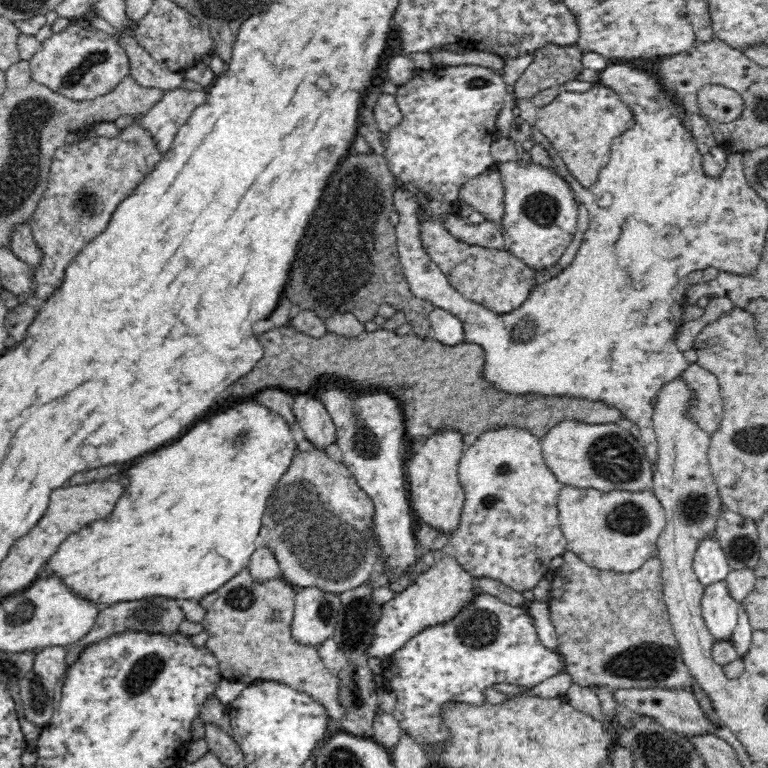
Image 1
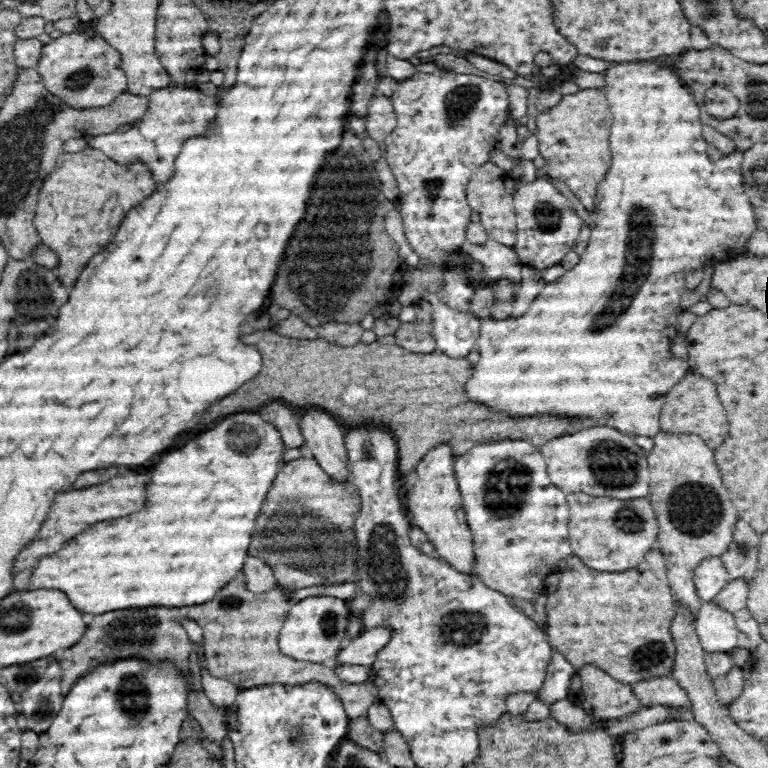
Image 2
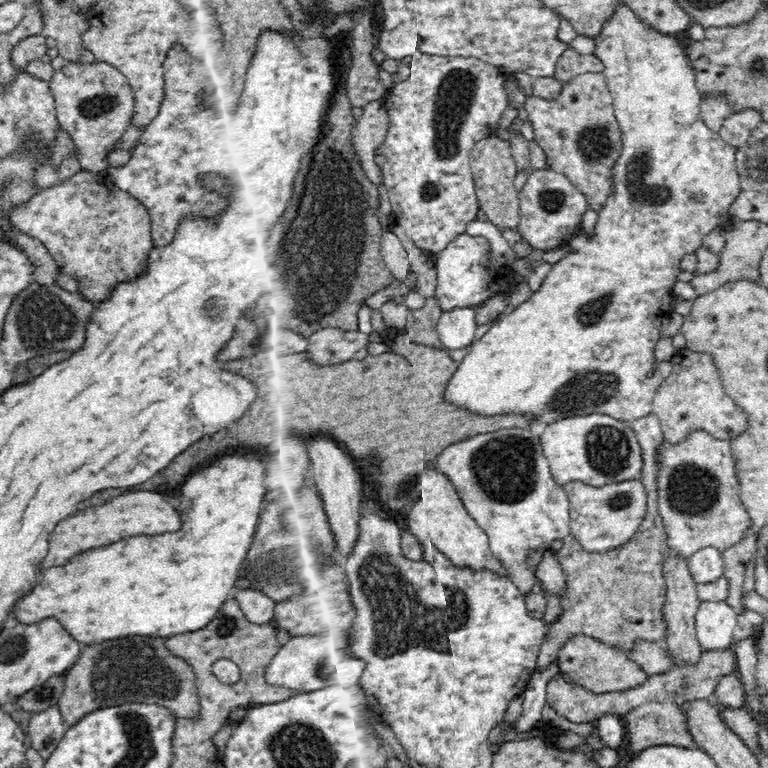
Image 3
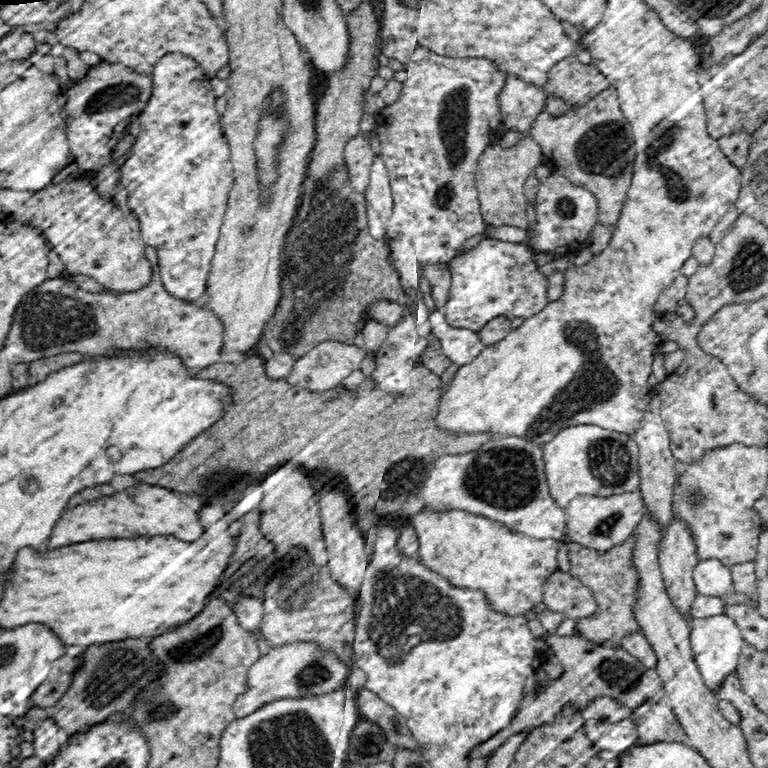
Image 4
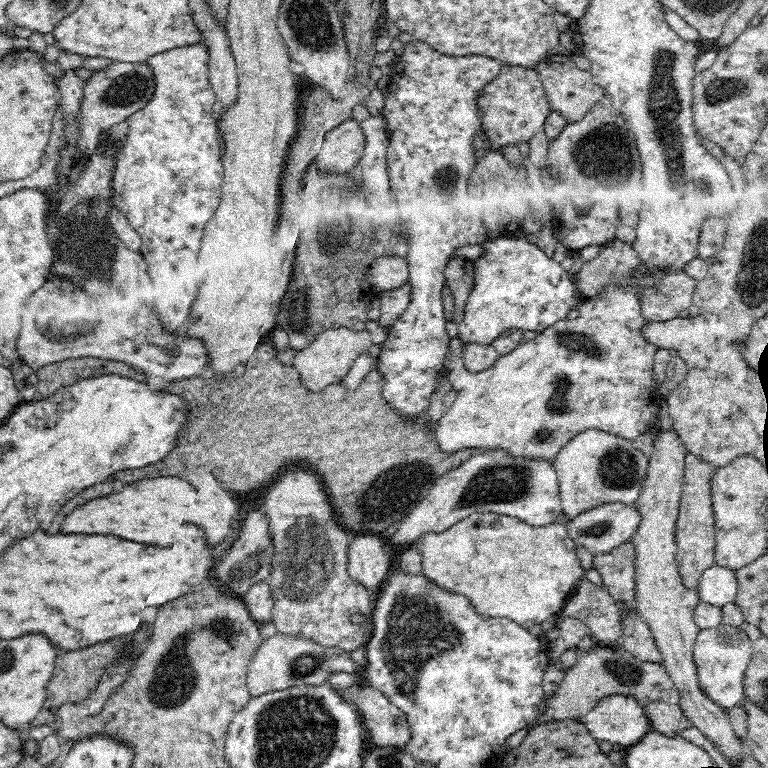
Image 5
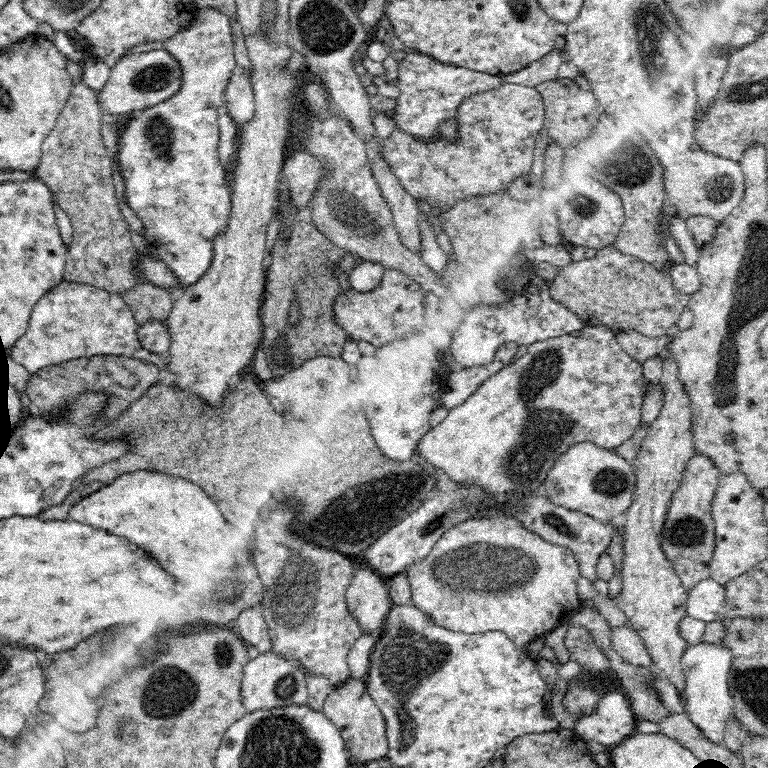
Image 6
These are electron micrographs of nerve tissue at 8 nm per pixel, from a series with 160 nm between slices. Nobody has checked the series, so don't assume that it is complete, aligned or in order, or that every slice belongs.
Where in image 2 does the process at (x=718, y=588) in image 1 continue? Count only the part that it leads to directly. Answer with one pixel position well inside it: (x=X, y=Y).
(x=716, y=627)

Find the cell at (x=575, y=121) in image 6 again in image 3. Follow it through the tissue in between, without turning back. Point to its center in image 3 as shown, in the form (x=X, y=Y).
(x=571, y=63)

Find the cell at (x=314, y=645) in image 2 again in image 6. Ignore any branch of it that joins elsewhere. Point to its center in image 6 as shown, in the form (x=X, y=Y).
(x=269, y=680)

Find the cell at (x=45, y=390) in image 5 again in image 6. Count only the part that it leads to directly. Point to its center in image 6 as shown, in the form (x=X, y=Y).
(x=127, y=379)

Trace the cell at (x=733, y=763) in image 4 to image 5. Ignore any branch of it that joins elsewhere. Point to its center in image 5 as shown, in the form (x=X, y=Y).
(x=662, y=601)

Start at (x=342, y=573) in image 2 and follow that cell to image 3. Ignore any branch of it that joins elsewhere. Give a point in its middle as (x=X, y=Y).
(x=286, y=564)

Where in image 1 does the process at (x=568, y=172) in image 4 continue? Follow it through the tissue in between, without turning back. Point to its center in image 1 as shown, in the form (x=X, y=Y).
(x=581, y=126)

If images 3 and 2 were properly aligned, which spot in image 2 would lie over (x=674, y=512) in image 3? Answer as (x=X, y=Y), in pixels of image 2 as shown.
(x=676, y=532)

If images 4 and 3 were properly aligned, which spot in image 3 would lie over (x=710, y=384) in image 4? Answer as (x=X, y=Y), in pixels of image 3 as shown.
(x=706, y=378)

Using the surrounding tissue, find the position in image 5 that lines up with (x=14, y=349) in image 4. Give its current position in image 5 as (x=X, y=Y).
(x=18, y=345)

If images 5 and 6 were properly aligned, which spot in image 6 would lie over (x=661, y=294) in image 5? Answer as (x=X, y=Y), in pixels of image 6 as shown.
(x=654, y=301)

